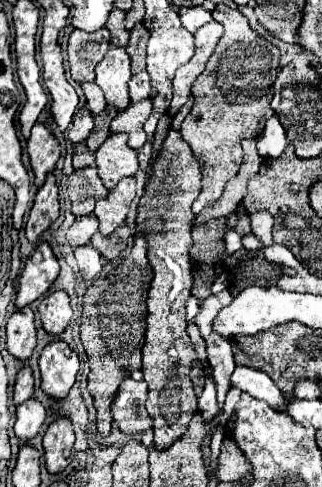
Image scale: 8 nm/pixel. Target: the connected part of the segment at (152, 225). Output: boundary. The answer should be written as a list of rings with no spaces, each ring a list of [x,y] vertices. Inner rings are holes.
[[[169,130],[167,138],[163,140],[161,152],[153,162],[151,178],[145,184],[143,196],[137,202],[137,232],[143,234],[147,242],[147,258],[149,266],[153,270],[153,280],[147,292],[147,330],[145,330],[145,344],[143,344],[143,378],[149,384],[149,396],[147,396],[147,412],[153,420],[155,430],[155,446],[163,450],[171,442],[175,442],[179,436],[185,434],[187,424],[191,416],[197,412],[197,396],[193,392],[193,384],[189,378],[189,372],[193,368],[193,360],[197,360],[195,346],[189,340],[187,334],[187,312],[185,312],[185,300],[191,296],[193,288],[193,276],[191,276],[191,256],[189,250],[193,246],[191,228],[195,222],[195,214],[191,212],[193,200],[201,192],[201,164],[197,158],[193,158],[193,150],[189,150],[189,144],[181,138],[179,130]]]

